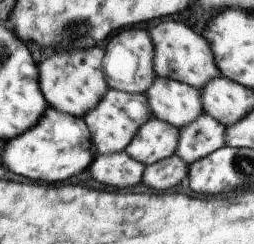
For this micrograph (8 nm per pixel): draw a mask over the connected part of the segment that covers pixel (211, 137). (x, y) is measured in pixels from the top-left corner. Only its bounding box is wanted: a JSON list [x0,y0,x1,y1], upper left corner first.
[176,113,226,165]

